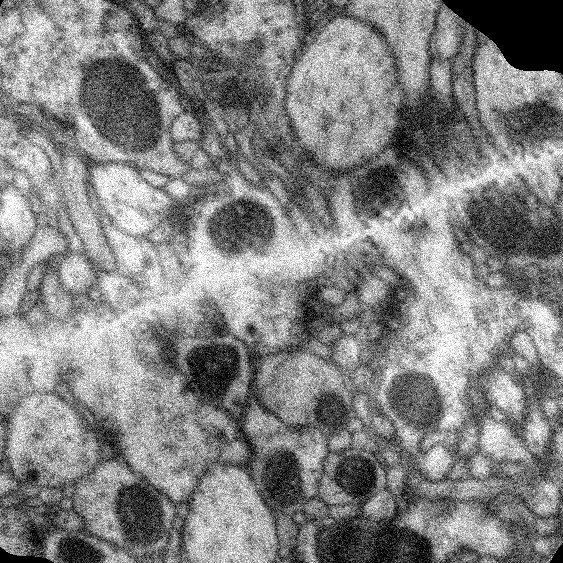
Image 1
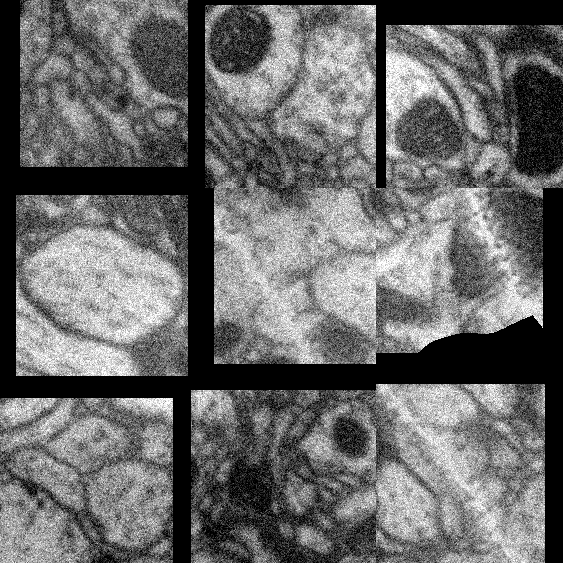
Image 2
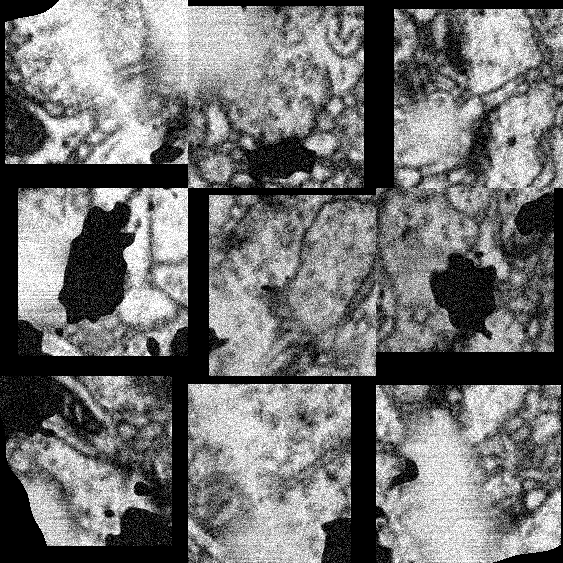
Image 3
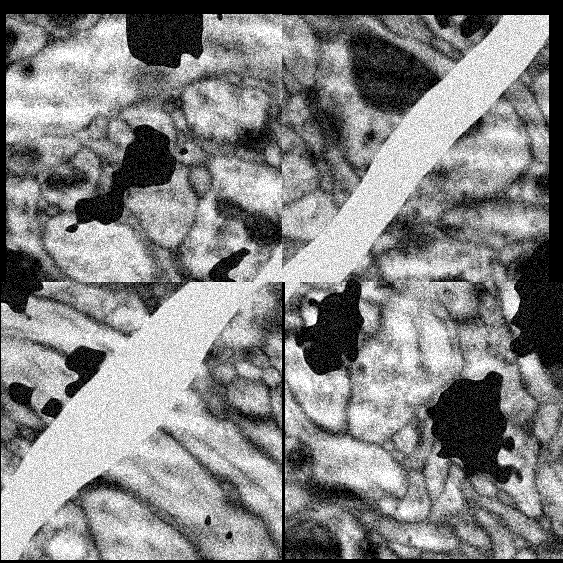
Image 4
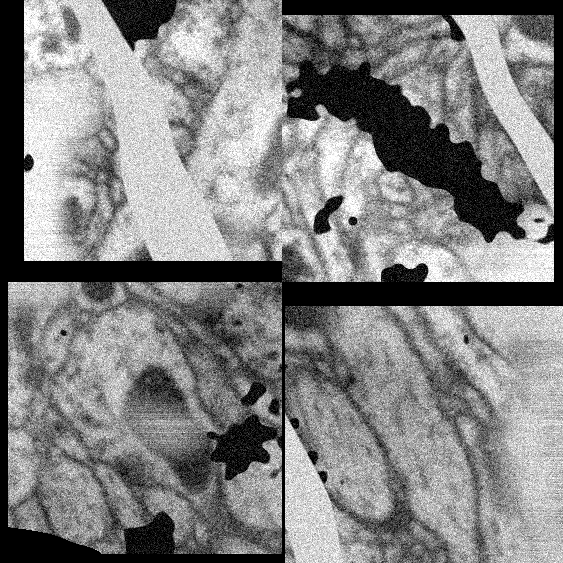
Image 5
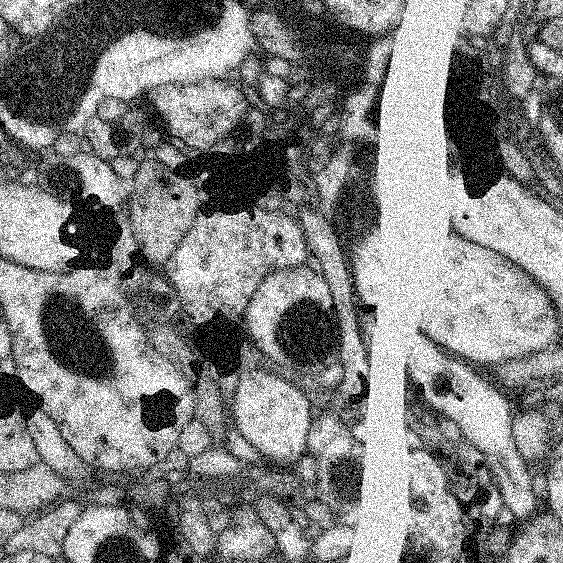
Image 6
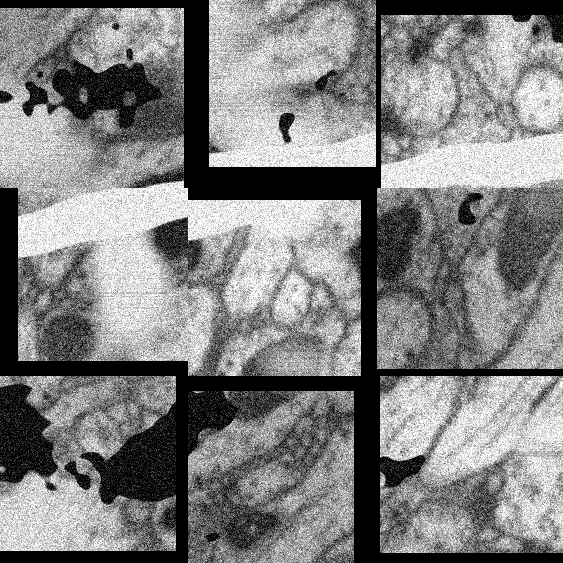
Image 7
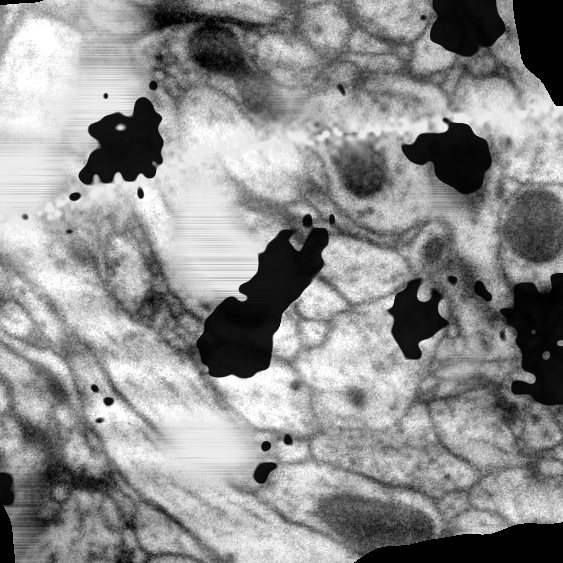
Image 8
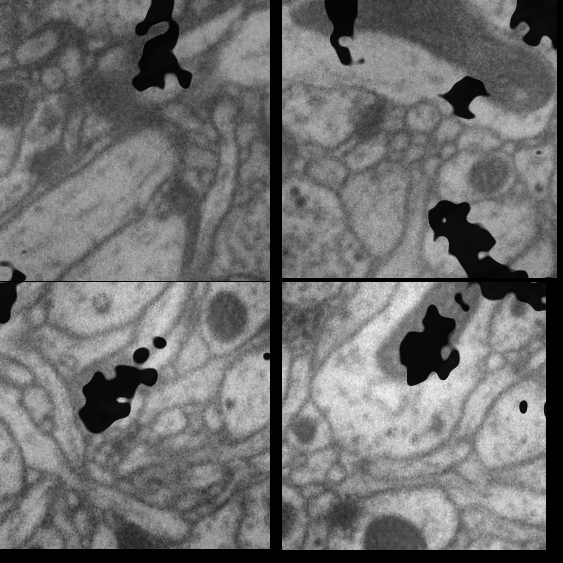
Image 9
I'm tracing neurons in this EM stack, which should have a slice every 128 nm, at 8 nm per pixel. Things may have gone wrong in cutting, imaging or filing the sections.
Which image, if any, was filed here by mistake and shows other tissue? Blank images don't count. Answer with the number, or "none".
3

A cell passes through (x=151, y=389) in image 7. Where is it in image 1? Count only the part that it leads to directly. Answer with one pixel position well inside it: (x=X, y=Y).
(x=299, y=387)

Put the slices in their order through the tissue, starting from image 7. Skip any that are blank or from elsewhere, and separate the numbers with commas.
7, 8, 4, 5, 9, 6, 2, 1

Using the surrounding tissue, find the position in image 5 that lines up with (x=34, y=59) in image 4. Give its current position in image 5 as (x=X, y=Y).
(x=241, y=244)

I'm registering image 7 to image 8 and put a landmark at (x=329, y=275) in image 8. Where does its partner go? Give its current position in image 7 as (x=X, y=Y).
(x=267, y=280)

